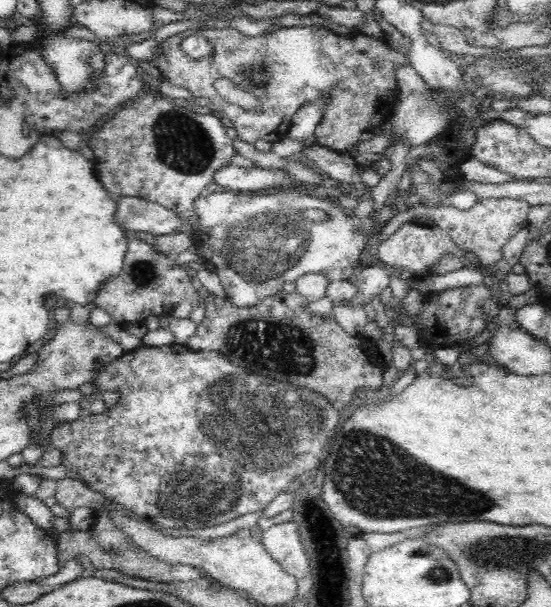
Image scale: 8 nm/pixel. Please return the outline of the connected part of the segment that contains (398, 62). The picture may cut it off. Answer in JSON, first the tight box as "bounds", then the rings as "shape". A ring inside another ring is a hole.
{"bounds":[152,26,409,152],"shape":[[[280,26],[262,35],[246,36],[234,27],[198,27],[187,31],[173,31],[172,35],[158,47],[152,64],[159,69],[161,77],[172,85],[188,89],[194,97],[210,99],[210,111],[223,112],[242,141],[280,141],[289,133],[292,116],[309,103],[326,104],[316,141],[322,147],[337,152],[354,145],[362,133],[378,129],[384,123],[384,97],[396,95],[399,87],[397,69],[407,66],[409,57],[394,50],[382,37],[363,34],[361,31],[348,35],[336,33],[328,27]],[[196,34],[208,37],[216,53],[203,60],[184,54],[180,48],[182,38]],[[225,77],[241,89],[256,95],[261,101],[260,112],[250,112],[229,103],[216,92],[214,83]]]}

